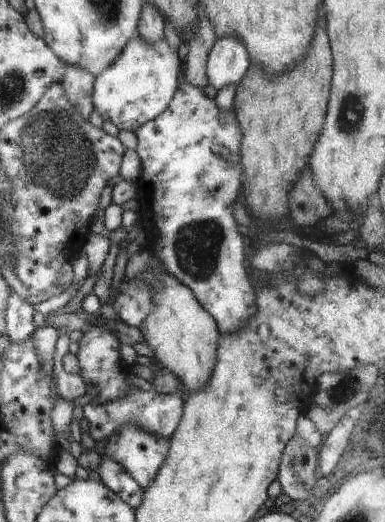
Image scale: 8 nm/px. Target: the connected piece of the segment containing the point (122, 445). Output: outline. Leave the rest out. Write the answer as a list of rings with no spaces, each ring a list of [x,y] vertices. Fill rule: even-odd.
[[[139,424],[124,425],[116,436],[105,441],[105,455],[119,462],[146,489],[164,462],[169,438],[147,434],[140,427]]]

